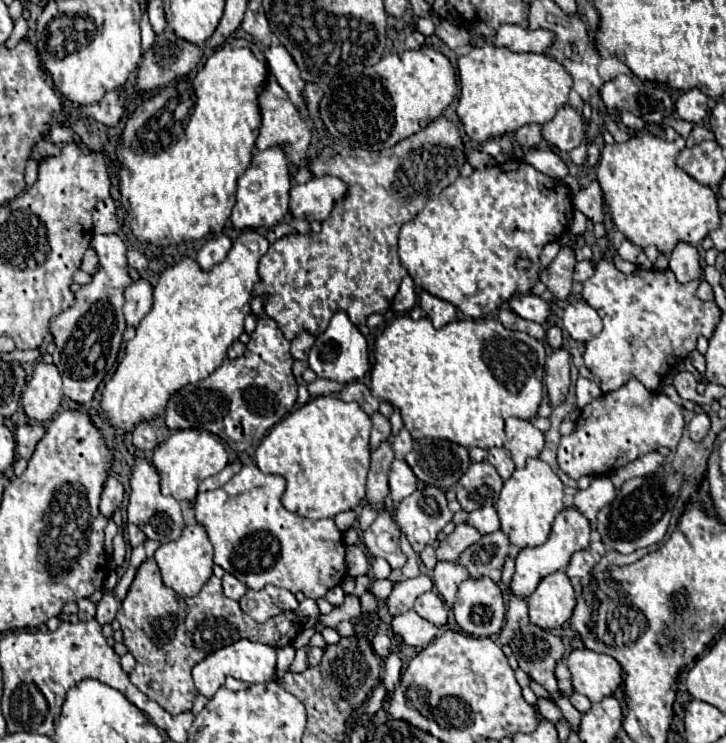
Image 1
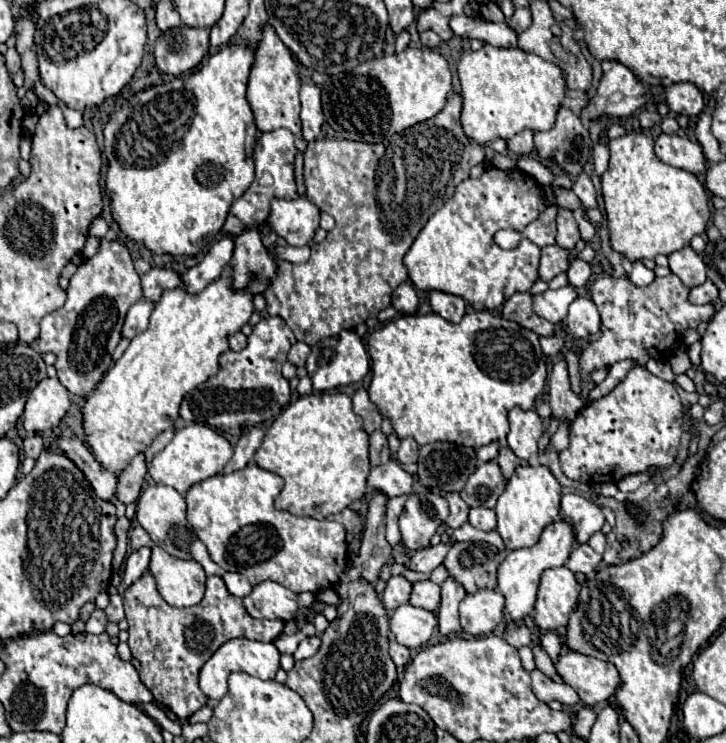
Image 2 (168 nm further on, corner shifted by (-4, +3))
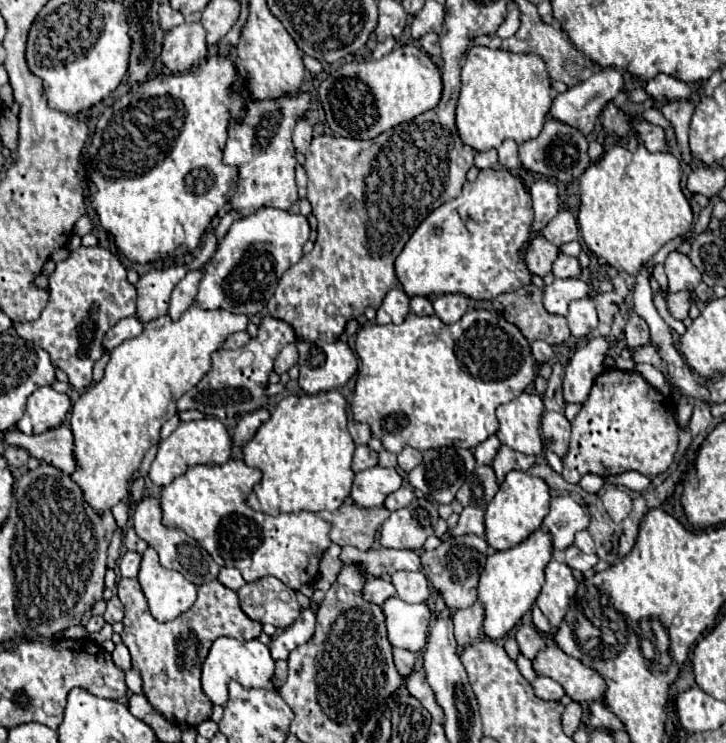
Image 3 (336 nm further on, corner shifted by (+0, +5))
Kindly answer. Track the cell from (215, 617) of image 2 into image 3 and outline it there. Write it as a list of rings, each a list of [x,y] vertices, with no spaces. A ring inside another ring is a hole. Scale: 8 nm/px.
[[[121,579],[117,583],[119,599],[125,605],[123,617],[123,645],[131,653],[133,667],[143,679],[143,693],[153,711],[175,725],[197,727],[211,717],[213,703],[201,689],[201,665],[209,647],[217,637],[229,635],[235,639],[255,639],[261,633],[261,623],[251,621],[241,609],[237,593],[221,585],[219,581],[205,583],[197,591],[195,605],[169,623],[159,623],[145,603],[141,585],[137,579]]]

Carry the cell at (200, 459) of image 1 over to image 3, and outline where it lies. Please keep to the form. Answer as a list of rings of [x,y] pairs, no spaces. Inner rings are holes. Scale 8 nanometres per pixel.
[[[207,417],[207,419],[199,419],[199,421],[181,421],[179,427],[159,443],[159,451],[157,457],[151,463],[149,469],[149,479],[159,485],[165,487],[169,485],[177,475],[183,475],[189,467],[197,465],[197,463],[227,463],[231,457],[231,437],[225,429],[225,425],[215,419],[215,417]]]

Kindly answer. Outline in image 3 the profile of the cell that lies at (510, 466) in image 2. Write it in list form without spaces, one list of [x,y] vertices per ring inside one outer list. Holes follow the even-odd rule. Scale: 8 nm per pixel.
[[[501,445],[501,449],[497,451],[497,455],[495,455],[493,463],[491,463],[493,471],[497,473],[497,483],[503,483],[505,475],[509,471],[513,471],[513,469],[519,469],[519,464],[520,462],[517,463],[517,458],[515,459],[515,451],[505,447],[505,445]]]

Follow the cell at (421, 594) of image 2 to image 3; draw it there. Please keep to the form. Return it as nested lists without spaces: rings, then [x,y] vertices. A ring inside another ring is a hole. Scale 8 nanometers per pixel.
[[[397,571],[391,575],[397,597],[407,603],[423,603],[429,597],[429,583],[421,571]]]

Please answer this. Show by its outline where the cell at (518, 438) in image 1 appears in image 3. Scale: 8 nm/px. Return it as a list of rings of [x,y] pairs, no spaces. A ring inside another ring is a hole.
[[[521,393],[507,405],[497,407],[497,437],[507,447],[525,455],[539,455],[543,449],[539,427],[545,403],[535,393]]]

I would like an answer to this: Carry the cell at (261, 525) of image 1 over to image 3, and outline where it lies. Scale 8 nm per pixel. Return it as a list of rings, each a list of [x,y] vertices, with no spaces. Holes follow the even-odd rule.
[[[229,459],[225,465],[193,465],[183,475],[173,479],[161,489],[159,503],[163,511],[163,525],[177,527],[195,539],[221,567],[229,567],[229,553],[235,561],[235,567],[241,571],[245,581],[255,581],[267,575],[277,577],[289,589],[299,589],[305,583],[313,583],[317,577],[317,567],[323,557],[323,551],[331,545],[329,529],[331,525],[319,519],[315,513],[289,513],[289,515],[265,515],[253,511],[245,505],[247,493],[261,481],[261,471],[247,467],[243,459]]]

